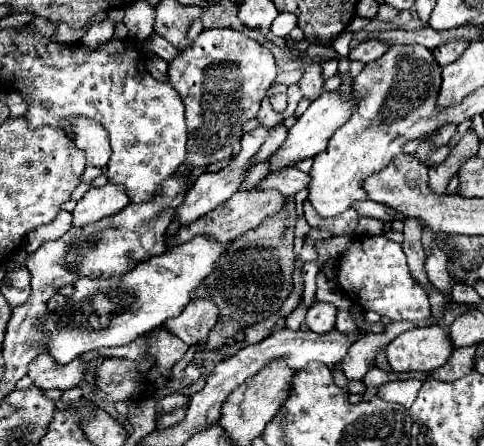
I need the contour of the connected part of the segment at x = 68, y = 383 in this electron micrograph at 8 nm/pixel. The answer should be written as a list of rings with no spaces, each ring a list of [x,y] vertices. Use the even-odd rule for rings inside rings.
[[[39,354],[31,364],[27,376],[33,380],[37,388],[59,388],[59,390],[69,390],[75,388],[85,374],[85,362],[79,358],[73,360],[71,364],[59,366],[51,356]]]

